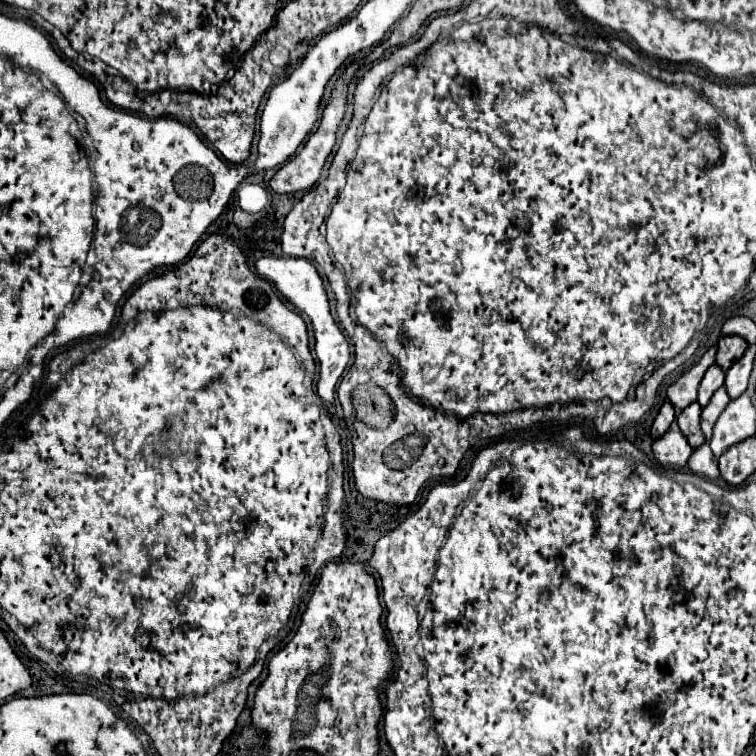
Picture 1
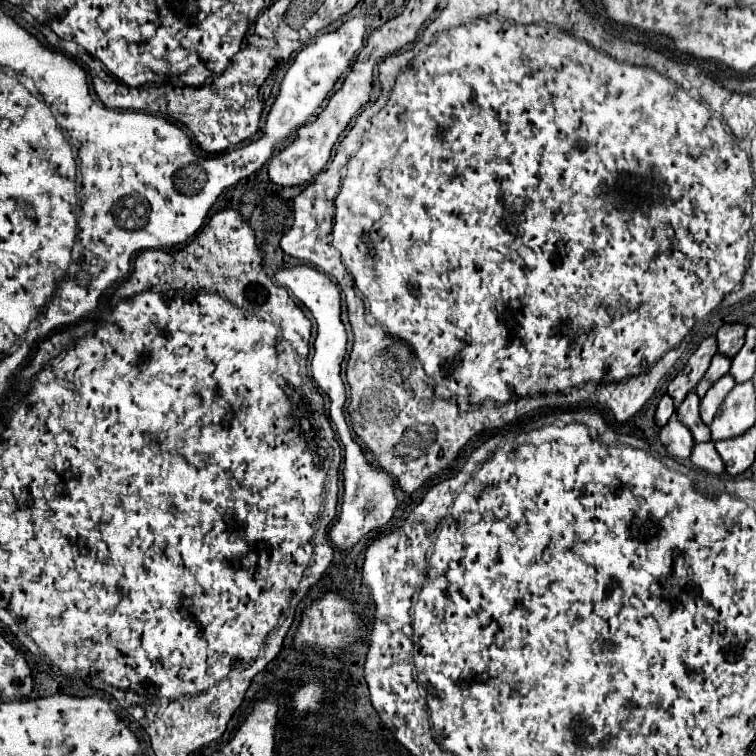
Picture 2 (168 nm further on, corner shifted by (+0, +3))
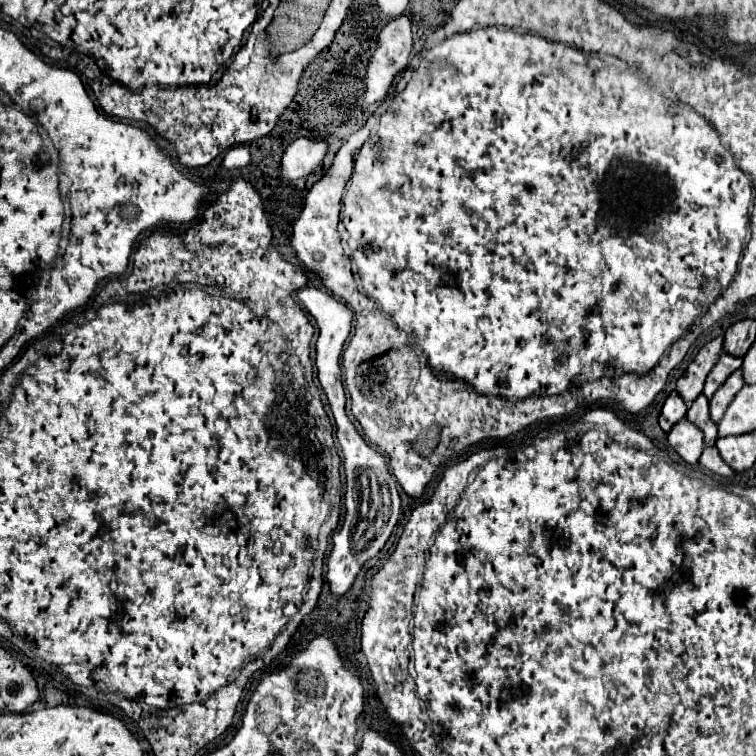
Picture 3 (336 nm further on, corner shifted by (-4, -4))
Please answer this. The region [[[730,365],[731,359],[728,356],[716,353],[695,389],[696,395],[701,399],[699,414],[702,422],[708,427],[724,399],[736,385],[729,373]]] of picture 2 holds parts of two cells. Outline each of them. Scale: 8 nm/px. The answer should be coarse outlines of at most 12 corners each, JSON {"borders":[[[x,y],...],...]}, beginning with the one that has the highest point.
{"borders":[[[716,353],[695,389],[702,399],[729,373],[731,359]],[[730,373],[701,399],[699,414],[710,426],[736,382]]]}

